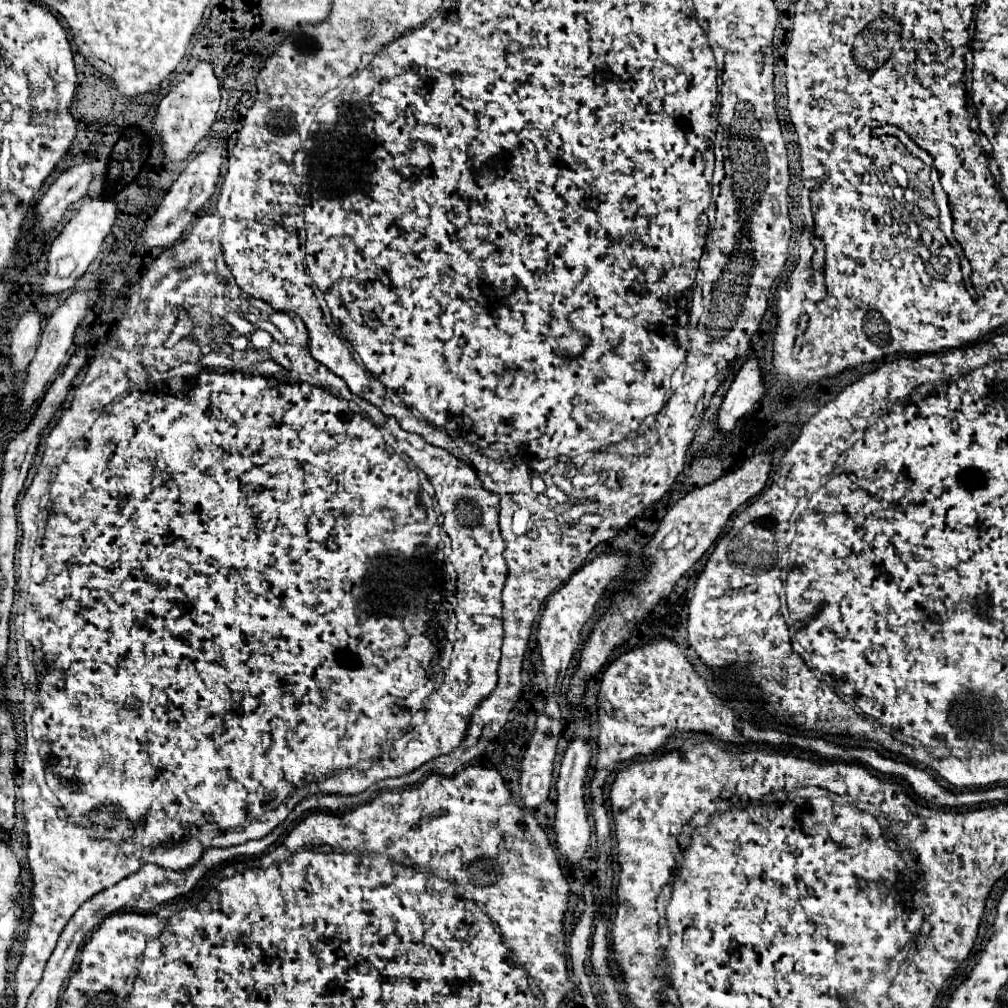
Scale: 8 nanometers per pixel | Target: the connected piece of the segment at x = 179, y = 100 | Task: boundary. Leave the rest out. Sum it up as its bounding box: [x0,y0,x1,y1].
[153,62,219,162]

